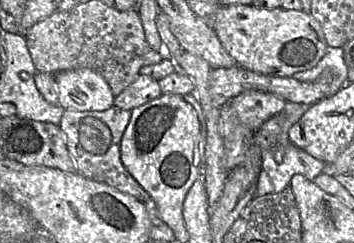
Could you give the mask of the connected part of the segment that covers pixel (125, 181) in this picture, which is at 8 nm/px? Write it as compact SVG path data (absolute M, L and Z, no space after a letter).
M116 107L104 111L65 110L59 127L66 136L67 149L77 174L105 183L145 203L150 199L149 193L126 170L120 157L120 143L130 117L131 111Z

